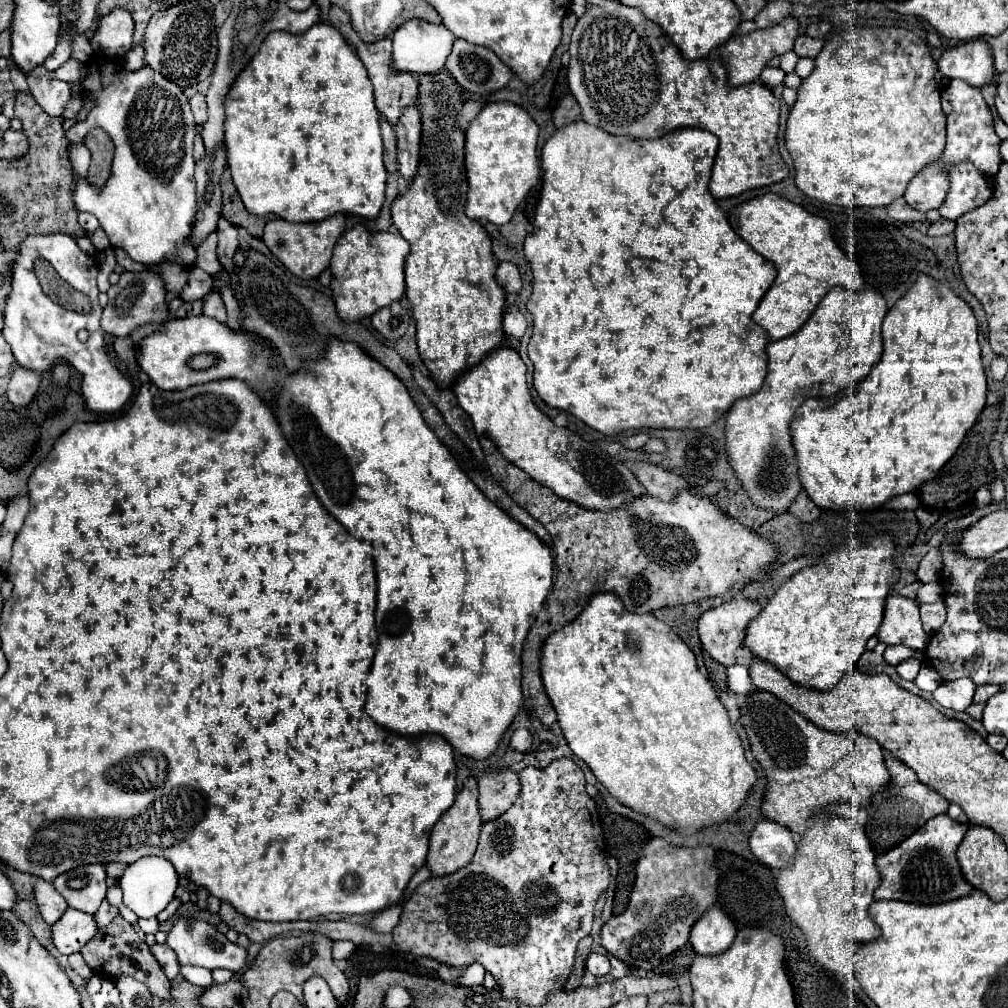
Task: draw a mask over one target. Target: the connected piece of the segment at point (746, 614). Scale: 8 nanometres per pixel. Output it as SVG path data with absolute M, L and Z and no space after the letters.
M733 599L729 603L723 603L715 609L709 609L705 611L699 621L697 621L697 629L699 629L699 639L701 639L701 645L703 649L721 665L729 667L733 663L737 663L737 657L735 657L735 651L743 645L743 637L745 637L745 631L747 631L747 625L749 621L761 611L761 605L755 603L755 601L749 601L749 599Z

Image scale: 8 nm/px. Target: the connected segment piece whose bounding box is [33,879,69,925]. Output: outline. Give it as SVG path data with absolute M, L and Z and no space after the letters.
M39 879L35 889L33 889L39 913L43 917L43 921L47 925L53 925L55 921L59 921L59 917L63 917L63 913L67 911L67 901L63 901L63 897L55 891L53 883Z

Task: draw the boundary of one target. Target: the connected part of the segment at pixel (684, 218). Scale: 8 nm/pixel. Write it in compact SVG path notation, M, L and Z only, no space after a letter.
M583 119L579 121L573 121L571 125L565 125L561 129L557 129L549 139L547 143L543 145L543 153L541 153L541 167L543 167L543 189L541 189L541 197L539 197L539 203L537 203L537 209L535 209L535 219L533 219L533 231L525 237L525 243L523 243L523 251L525 251L525 257L531 265L531 271L533 271L533 293L529 297L529 303L527 303L527 311L533 315L533 333L531 333L531 339L529 339L529 359L533 361L533 387L537 391L537 395L553 409L561 409L561 411L567 411L571 413L573 417L577 417L579 421L583 421L585 425L601 431L603 435L615 435L615 433L621 433L621 431L627 431L627 429L643 429L643 427L665 427L665 429L703 429L711 423L715 423L737 399L741 397L747 397L747 395L753 395L761 389L763 385L763 379L765 379L765 371L767 371L767 355L765 355L765 347L769 343L767 339L767 333L757 325L753 323L751 315L753 311L757 309L759 301L763 299L763 293L767 293L767 289L771 287L773 279L775 279L775 267L765 261L759 253L755 253L729 225L725 213L717 207L711 191L709 191L709 179L711 179L711 167L713 167L713 161L715 161L715 155L717 155L717 147L719 147L719 139L705 131L705 129L699 129L699 127L685 127L685 129L677 129L677 131L669 131L665 135L661 135L659 139L635 139L635 137L619 137L619 135L609 135L605 133L603 129L599 129L597 125L589 125L585 123Z

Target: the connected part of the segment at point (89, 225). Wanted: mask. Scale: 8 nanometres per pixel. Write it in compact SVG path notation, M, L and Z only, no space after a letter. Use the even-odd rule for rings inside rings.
M79 213L79 225L87 231L87 233L95 233L95 229L99 227L99 221L95 215L91 213Z

